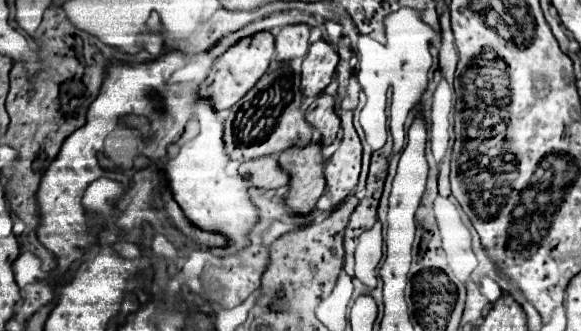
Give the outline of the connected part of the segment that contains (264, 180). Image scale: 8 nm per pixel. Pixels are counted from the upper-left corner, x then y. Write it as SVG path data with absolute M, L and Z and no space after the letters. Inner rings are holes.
M261 156L241 164L239 172L247 176L257 188L281 188L289 182L287 172L279 166L277 156Z

